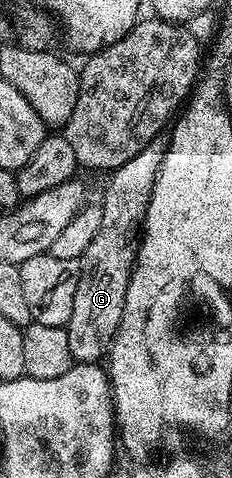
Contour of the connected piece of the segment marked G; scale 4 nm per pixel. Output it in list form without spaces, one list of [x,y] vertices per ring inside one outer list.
[[[155,139],[144,147],[138,155],[132,157],[109,174],[106,181],[106,190],[102,193],[100,204],[100,231],[88,243],[88,251],[78,258],[78,282],[76,283],[76,299],[72,307],[72,315],[65,325],[68,335],[68,347],[72,347],[72,355],[78,363],[98,363],[110,352],[110,345],[114,342],[116,331],[120,327],[120,319],[124,315],[124,299],[128,291],[130,273],[134,270],[134,257],[138,254],[137,244],[142,232],[142,220],[146,218],[146,207],[150,202],[154,179],[162,162],[164,145],[161,140]]]

